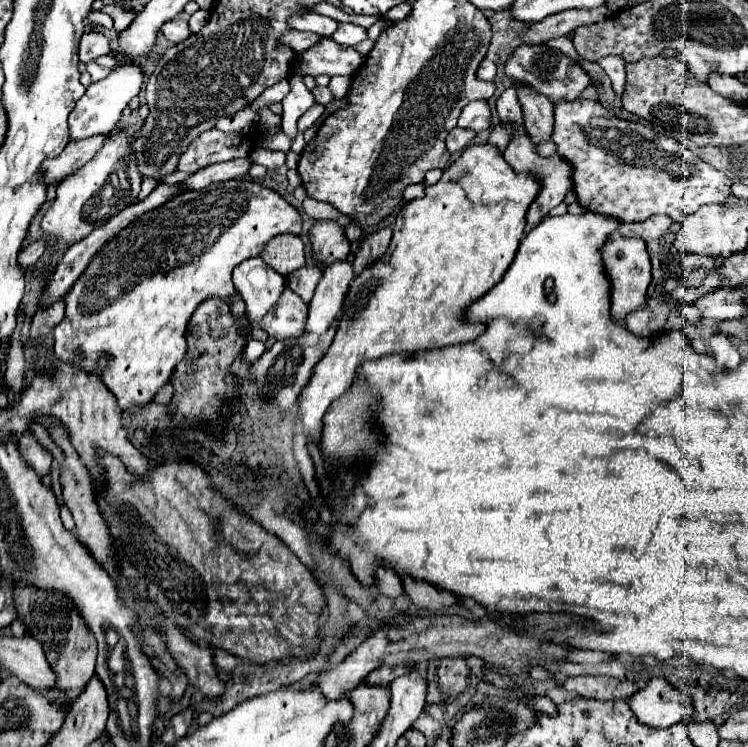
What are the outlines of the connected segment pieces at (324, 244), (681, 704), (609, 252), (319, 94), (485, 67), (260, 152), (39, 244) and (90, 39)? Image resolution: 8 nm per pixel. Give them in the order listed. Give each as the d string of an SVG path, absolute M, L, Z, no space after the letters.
M314 221L308 235L310 235L310 245L312 245L312 255L318 265L330 265L334 261L344 261L346 255L350 253L350 241L346 239L346 231L336 221Z
M654 677L630 699L634 715L650 727L668 727L694 715L692 697L662 677Z
M608 239L602 247L602 261L606 275L610 279L610 289L618 289L618 321L630 313L640 309L646 303L646 289L650 285L650 259L646 253L644 239Z
M314 87L312 95L318 105L328 105L332 101L332 91L328 87Z
M484 58L476 71L479 79L484 81L493 81L497 73L497 66L493 61Z
M258 147L258 149L254 149L254 151L248 155L248 159L250 159L252 163L258 163L258 165L266 167L268 171L272 171L272 169L278 169L278 167L284 165L286 155L284 155L282 151L270 151L270 149Z
M38 239L38 241L28 243L28 245L20 251L20 255L18 255L18 263L20 263L20 267L26 269L26 267L30 267L30 265L36 265L38 259L44 255L46 249L48 249L46 239Z
M86 31L80 39L80 61L88 63L110 51L108 39L98 31Z

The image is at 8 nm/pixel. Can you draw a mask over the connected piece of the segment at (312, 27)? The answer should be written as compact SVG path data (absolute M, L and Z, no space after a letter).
M304 13L304 15L292 15L292 19L288 21L288 27L296 31L310 31L322 37L330 37L336 31L338 23L318 13Z

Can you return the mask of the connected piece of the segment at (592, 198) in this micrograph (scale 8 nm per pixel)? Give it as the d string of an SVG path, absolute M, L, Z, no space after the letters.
M580 97L574 101L554 103L552 141L556 143L558 155L568 159L574 169L572 181L574 181L578 203L592 213L600 213L600 215L614 217L618 221L628 221L628 223L644 221L652 215L662 213L662 215L668 215L674 223L682 223L692 211L698 211L698 207L708 203L726 207L728 199L732 197L732 191L730 191L732 183L722 171L714 169L694 153L690 153L680 141L658 135L656 131L640 123L618 119L616 115L608 113L598 101Z

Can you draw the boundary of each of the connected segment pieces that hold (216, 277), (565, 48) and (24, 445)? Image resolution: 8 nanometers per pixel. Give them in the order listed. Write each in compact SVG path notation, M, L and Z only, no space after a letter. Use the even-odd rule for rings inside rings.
M222 181L222 183L214 183L216 189L206 189L208 193L204 191L186 191L186 193L180 193L176 195L174 199L170 199L168 203L140 215L136 221L132 221L124 231L120 231L120 235L112 237L94 257L92 257L92 263L88 265L88 269L84 269L84 273L80 275L80 279L72 285L72 289L66 293L68 295L68 303L64 303L66 307L66 313L64 313L64 319L56 325L56 331L54 331L54 355L58 361L64 361L64 363L70 363L70 365L76 365L78 369L82 369L84 373L90 373L90 375L98 375L100 381L104 381L106 389L118 399L118 407L120 411L128 411L132 407L142 407L146 403L152 401L154 393L170 379L174 367L180 363L180 359L184 357L186 353L186 327L188 327L188 319L192 317L194 309L210 295L214 297L220 297L220 299L228 299L230 293L234 293L234 283L232 283L232 269L242 263L244 259L248 257L258 257L260 251L264 249L264 245L280 235L280 233L292 233L292 235L300 235L300 227L302 227L302 217L300 213L286 201L282 199L276 191L268 189L268 187L262 187L258 183L252 183L252 181ZM102 355L108 355L110 361L100 369L98 367L98 361Z
M558 37L558 39L552 39L552 41L548 41L546 44L550 45L550 47L556 47L558 51L562 51L566 55L570 55L570 59L574 63L578 63L578 65L582 63L582 57L578 55L578 51L574 49L574 45L572 45L572 41L568 37Z
M22 435L18 445L20 445L20 451L22 451L24 459L32 465L32 469L38 475L46 475L50 471L52 453L48 449L44 449L34 435Z

